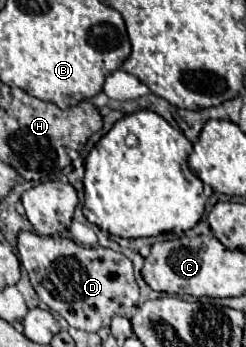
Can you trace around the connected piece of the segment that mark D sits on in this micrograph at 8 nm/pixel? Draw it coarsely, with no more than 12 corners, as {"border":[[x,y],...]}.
{"border":[[17,235],[39,299],[97,331],[139,299],[131,261]]}

